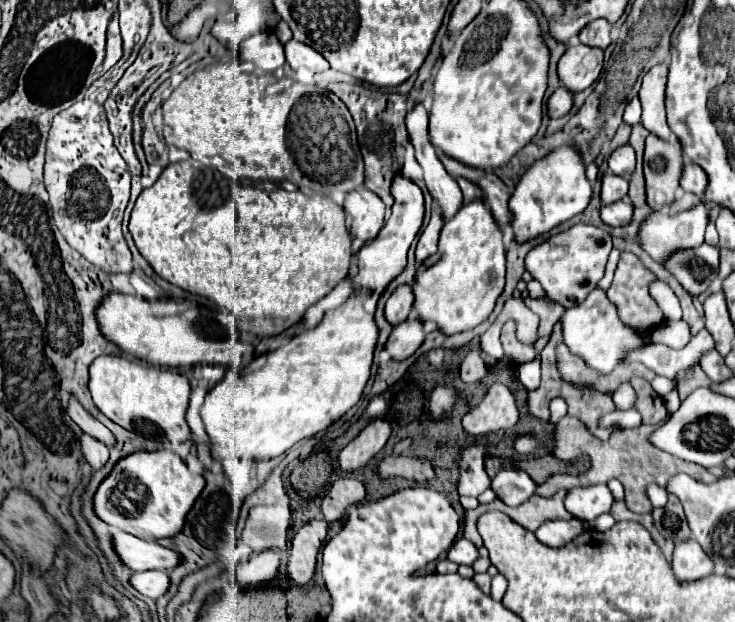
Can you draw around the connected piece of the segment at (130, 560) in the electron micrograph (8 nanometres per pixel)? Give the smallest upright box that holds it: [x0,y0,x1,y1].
[112,532,182,572]

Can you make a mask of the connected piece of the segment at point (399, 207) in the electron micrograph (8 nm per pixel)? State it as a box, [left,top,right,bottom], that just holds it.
[352,176,424,292]

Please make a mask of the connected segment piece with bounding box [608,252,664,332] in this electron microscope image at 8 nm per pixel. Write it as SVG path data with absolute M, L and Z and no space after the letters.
M622 252L622 258L618 262L618 268L616 268L616 274L614 274L614 282L612 286L608 288L608 298L618 306L618 312L620 312L620 318L632 326L636 332L646 332L654 326L658 326L664 316L662 316L662 310L656 306L656 302L652 300L652 296L648 294L648 284L656 280L656 276L634 256L634 254L628 254L628 252Z

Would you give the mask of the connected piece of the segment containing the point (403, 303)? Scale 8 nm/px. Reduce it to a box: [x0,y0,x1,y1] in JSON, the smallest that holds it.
[384,300,412,326]

